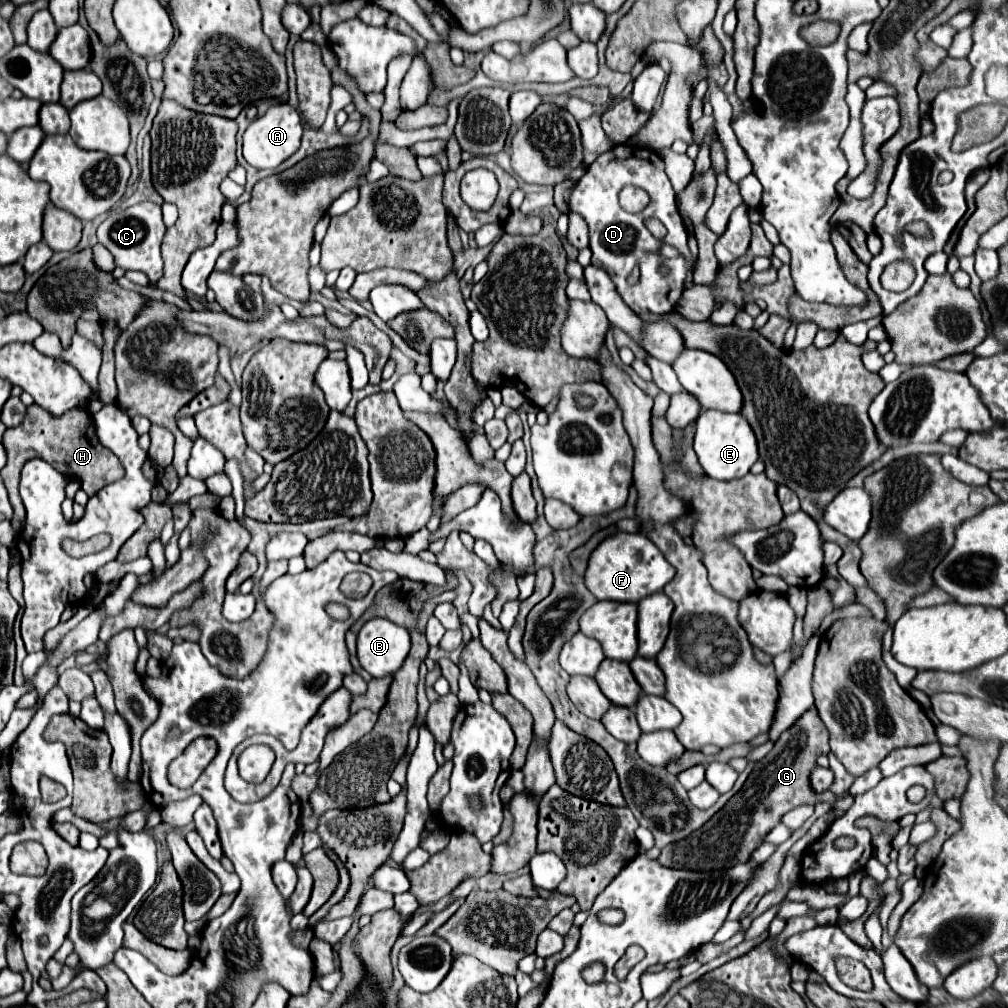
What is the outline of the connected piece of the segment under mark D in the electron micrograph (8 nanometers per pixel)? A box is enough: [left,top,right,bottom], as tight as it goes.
[570,145,688,315]

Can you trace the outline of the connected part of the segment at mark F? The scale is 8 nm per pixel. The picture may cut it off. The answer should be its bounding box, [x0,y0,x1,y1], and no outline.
[586,533,676,603]

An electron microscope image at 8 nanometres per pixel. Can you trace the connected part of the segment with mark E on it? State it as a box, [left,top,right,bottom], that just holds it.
[694,411,758,481]

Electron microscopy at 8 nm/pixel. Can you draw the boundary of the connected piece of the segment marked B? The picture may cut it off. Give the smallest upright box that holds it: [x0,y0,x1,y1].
[358,617,410,677]

